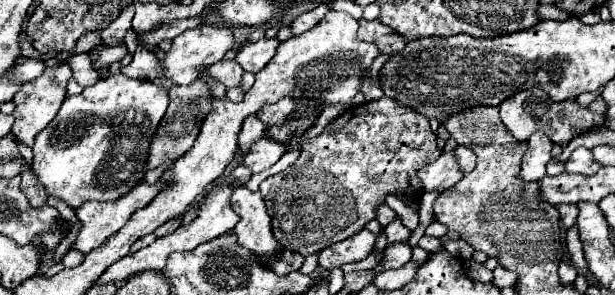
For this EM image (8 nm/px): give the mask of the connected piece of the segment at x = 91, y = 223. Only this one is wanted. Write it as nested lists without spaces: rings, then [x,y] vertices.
[[[142,181],[130,195],[124,195],[122,199],[116,199],[114,203],[106,203],[106,201],[90,201],[90,203],[84,203],[82,207],[78,207],[76,211],[76,217],[78,217],[78,235],[72,243],[72,249],[80,251],[80,253],[90,253],[92,249],[100,247],[110,235],[118,233],[126,221],[132,217],[132,213],[140,207],[146,207],[150,203],[150,199],[154,199],[154,195],[160,191],[160,181],[156,185],[146,185],[146,181]]]

